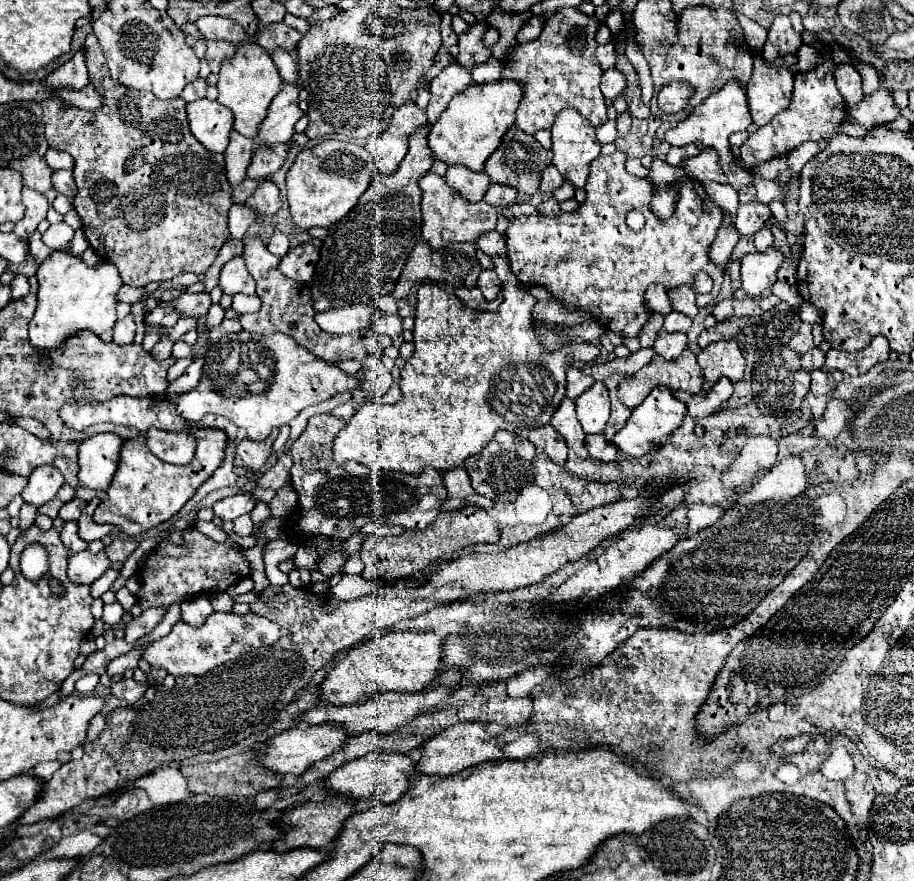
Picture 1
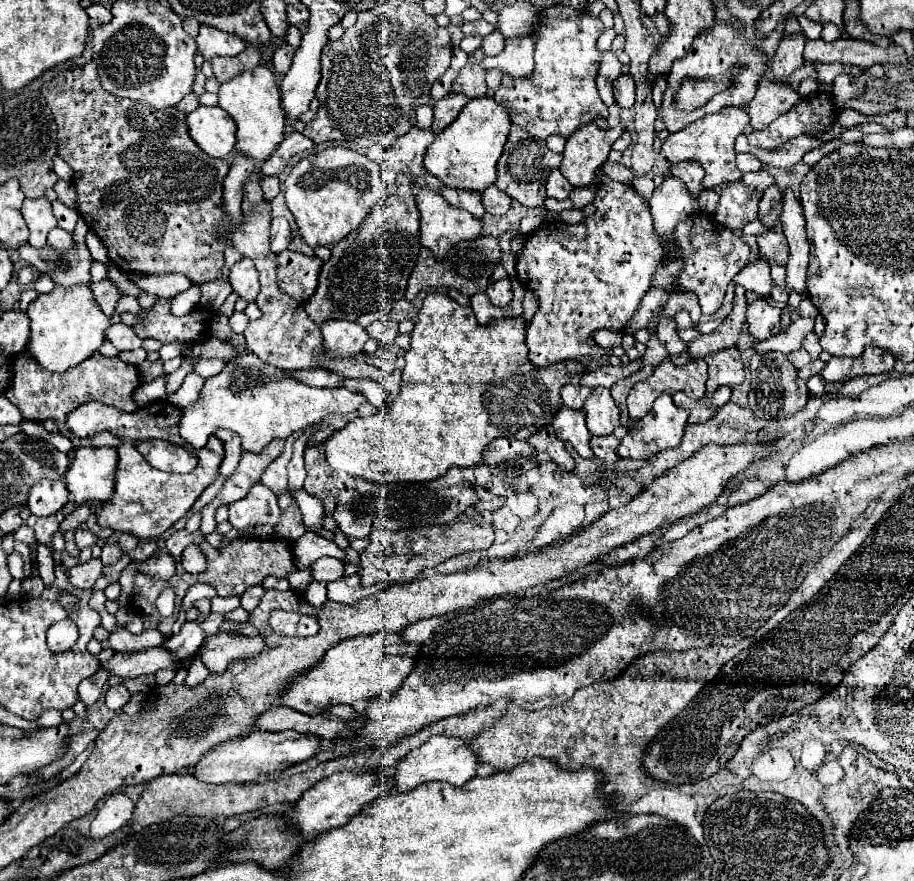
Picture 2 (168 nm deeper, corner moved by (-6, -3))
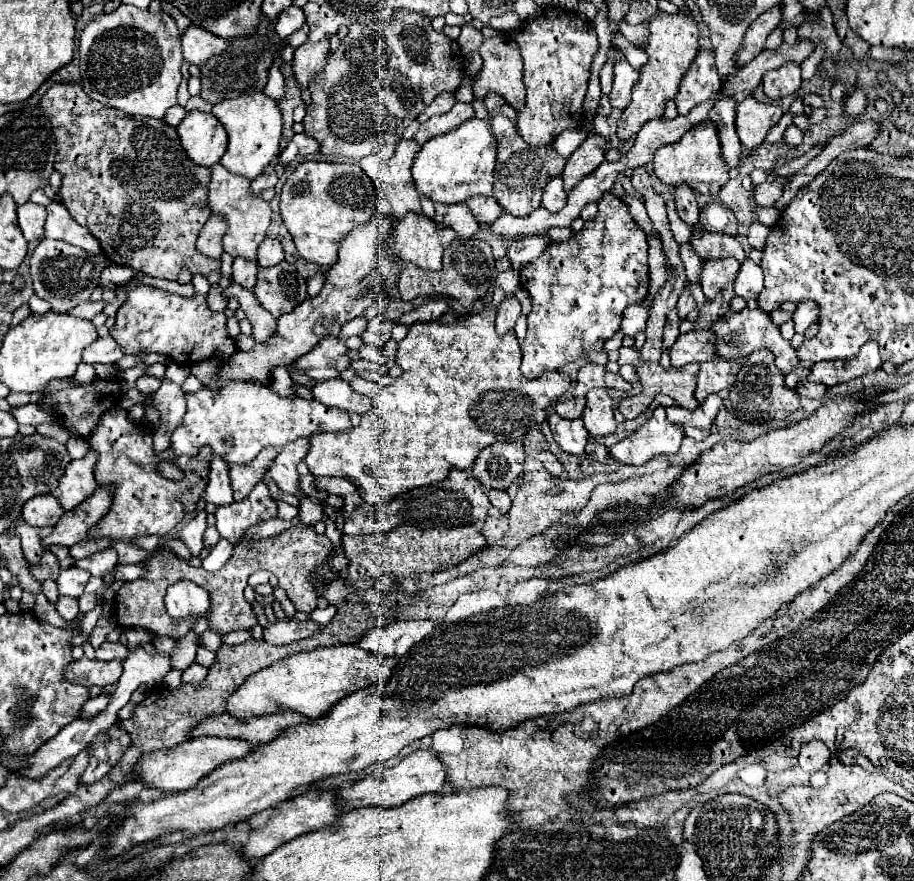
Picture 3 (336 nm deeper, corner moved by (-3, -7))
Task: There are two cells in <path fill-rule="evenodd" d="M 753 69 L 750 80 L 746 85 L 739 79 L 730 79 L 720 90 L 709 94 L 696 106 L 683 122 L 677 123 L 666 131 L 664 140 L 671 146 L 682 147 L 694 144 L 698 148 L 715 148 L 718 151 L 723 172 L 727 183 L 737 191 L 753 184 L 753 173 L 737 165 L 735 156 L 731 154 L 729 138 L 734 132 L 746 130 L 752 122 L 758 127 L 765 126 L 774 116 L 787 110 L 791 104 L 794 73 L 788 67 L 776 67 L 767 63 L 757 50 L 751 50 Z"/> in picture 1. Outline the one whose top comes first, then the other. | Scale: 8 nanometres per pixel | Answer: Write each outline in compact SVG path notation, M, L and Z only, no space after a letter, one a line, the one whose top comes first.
M751 50L751 55L752 75L745 88L752 121L762 127L790 106L794 73L767 63L757 50Z
M730 79L720 90L704 98L702 103L696 106L683 122L677 123L666 131L664 140L665 143L675 147L692 143L701 149L704 147L715 148L715 151L718 151L722 170L726 174L727 183L739 191L741 188L753 184L753 173L737 165L735 156L731 154L731 144L729 144L728 137L734 132L746 130L752 122L745 85L739 79Z

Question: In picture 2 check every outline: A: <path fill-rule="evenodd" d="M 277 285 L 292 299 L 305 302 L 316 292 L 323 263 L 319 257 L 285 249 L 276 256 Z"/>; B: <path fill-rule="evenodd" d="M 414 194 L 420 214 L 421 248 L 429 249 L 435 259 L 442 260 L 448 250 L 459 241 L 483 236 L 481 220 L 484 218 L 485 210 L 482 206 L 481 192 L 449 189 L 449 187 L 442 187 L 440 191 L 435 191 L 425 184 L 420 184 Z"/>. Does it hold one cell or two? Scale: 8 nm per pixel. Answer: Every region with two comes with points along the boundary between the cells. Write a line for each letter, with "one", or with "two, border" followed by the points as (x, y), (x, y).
A: one
B: two, border (439, 191), (448, 203), (466, 210), (480, 220)

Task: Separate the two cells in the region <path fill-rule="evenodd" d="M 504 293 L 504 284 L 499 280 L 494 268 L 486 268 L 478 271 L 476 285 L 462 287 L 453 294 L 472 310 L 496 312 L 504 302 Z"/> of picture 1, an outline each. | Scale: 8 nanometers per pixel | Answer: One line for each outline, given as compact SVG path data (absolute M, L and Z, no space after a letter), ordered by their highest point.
M494 268L480 269L477 275L477 288L480 288L486 300L497 298L501 288L504 288L503 282L499 280Z
M474 285L473 287L462 287L457 289L453 294L458 296L458 298L460 298L468 308L472 308L472 310L496 312L498 307L500 307L500 304L504 302L504 293L505 289L501 288L496 299L486 300L480 288L477 288L477 285Z

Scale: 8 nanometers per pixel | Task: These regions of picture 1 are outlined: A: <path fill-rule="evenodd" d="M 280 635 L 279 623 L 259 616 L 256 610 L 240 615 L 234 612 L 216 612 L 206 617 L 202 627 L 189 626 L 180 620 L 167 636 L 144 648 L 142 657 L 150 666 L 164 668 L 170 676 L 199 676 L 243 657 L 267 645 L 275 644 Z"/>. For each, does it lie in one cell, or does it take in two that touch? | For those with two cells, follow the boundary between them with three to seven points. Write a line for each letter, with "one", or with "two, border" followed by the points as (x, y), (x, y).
A: one

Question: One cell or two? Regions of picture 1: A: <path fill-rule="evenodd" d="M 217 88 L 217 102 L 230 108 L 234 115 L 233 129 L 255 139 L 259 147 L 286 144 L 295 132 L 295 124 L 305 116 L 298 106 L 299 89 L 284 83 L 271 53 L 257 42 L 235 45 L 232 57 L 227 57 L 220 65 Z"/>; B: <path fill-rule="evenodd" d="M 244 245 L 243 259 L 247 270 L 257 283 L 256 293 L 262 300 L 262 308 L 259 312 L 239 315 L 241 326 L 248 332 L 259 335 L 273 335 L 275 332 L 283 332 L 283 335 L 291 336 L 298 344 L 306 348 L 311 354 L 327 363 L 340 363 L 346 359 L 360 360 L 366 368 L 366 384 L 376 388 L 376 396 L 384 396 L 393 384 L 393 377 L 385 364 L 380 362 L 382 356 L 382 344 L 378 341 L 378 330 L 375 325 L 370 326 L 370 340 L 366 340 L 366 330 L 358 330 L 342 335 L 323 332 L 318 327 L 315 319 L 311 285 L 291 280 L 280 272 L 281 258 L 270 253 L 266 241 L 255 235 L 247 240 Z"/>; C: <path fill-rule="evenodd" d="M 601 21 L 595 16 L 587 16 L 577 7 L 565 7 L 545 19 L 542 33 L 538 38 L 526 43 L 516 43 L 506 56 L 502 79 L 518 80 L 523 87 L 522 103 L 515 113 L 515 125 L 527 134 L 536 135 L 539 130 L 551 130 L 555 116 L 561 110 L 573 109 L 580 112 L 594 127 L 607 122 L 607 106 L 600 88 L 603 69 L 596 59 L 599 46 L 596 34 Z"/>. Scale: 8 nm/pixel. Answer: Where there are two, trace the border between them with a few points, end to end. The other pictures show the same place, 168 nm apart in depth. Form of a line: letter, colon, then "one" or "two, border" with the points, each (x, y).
A: two, border (285, 83), (269, 103), (265, 118), (258, 125), (255, 138)
B: one
C: one

